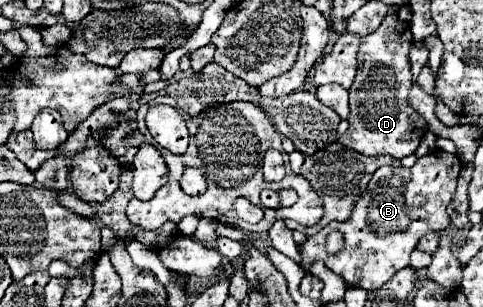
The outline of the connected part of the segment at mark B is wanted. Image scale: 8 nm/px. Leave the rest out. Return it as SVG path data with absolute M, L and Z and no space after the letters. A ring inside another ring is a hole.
M436 150L420 160L412 168L404 166L382 166L372 176L364 196L360 196L354 214L348 222L332 222L318 234L310 236L302 246L302 268L316 260L324 260L330 270L340 274L348 286L378 290L386 284L398 270L408 266L410 254L416 248L418 240L428 232L442 232L450 226L450 216L446 214L446 206L450 204L456 178L462 170L460 158L442 150ZM332 230L340 230L346 236L346 246L338 254L326 252L326 238Z

